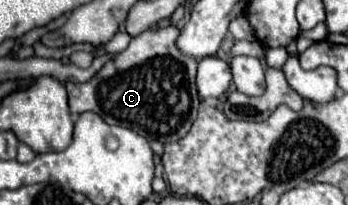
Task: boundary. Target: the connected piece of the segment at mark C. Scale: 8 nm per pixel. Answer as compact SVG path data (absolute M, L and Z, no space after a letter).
M173 25L147 29L133 37L123 53L109 59L93 79L85 83L67 83L71 113L93 111L109 125L129 127L161 143L181 139L197 117L199 95L195 87L197 61L177 49L177 35L179 29Z

